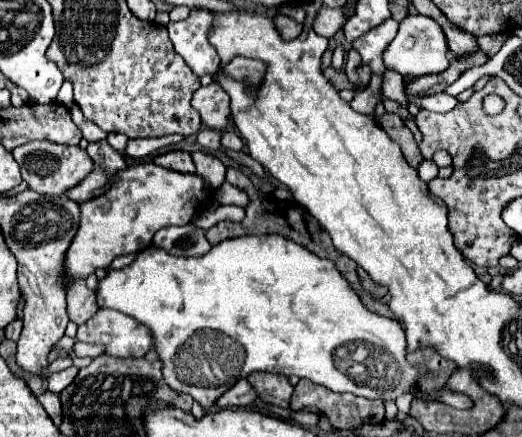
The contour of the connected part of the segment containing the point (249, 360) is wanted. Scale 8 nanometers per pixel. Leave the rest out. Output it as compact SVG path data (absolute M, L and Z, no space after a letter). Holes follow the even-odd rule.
M270 233L270 235L244 235L244 237L232 237L232 239L224 239L222 243L214 245L206 255L202 257L174 257L174 255L168 255L164 253L160 247L146 247L144 251L140 251L136 255L136 259L128 265L128 267L122 267L122 269L110 269L108 275L104 279L98 281L98 287L96 287L96 303L98 307L110 307L110 309L116 309L120 313L126 313L130 317L134 317L136 321L144 323L148 329L150 329L150 335L152 335L152 341L154 341L154 351L158 353L158 359L162 363L162 373L164 373L164 381L168 383L168 387L176 393L188 393L194 397L194 401L198 401L204 409L212 407L218 397L222 393L226 393L234 383L236 379L244 379L248 377L250 373L254 371L270 371L270 373L284 373L284 375L298 375L298 377L306 377L318 385L324 385L336 393L354 393L354 395L360 395L360 397L370 397L370 399L382 399L382 401L388 401L388 399L396 399L398 395L406 393L406 391L412 391L416 381L418 381L418 375L424 371L424 367L410 367L408 361L404 359L406 357L406 339L404 339L404 329L402 325L396 321L396 319L390 319L390 317L382 317L378 313L372 313L368 311L362 301L358 299L358 295L350 289L350 285L346 283L346 279L338 273L338 269L334 267L332 261L328 259L320 259L318 255L310 253L306 247L290 241L290 239L284 239L282 235L276 235L276 233ZM234 345L236 347L244 347L246 351L246 361L240 359L240 355L234 351Z

